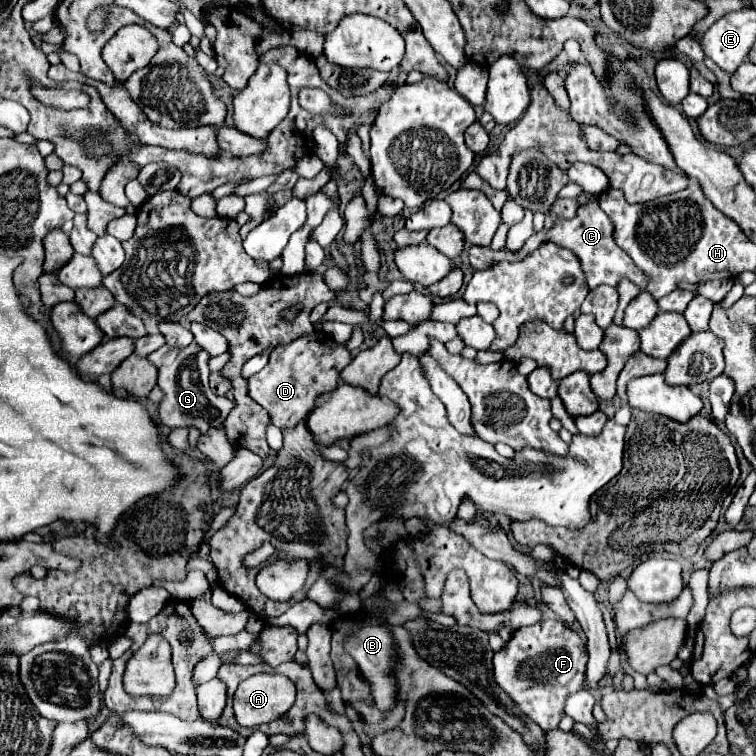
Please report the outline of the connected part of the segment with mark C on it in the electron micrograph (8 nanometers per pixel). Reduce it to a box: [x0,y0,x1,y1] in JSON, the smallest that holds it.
[547,201,647,289]

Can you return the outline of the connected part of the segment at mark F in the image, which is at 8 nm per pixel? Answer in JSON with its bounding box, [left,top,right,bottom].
[493,619,587,731]

